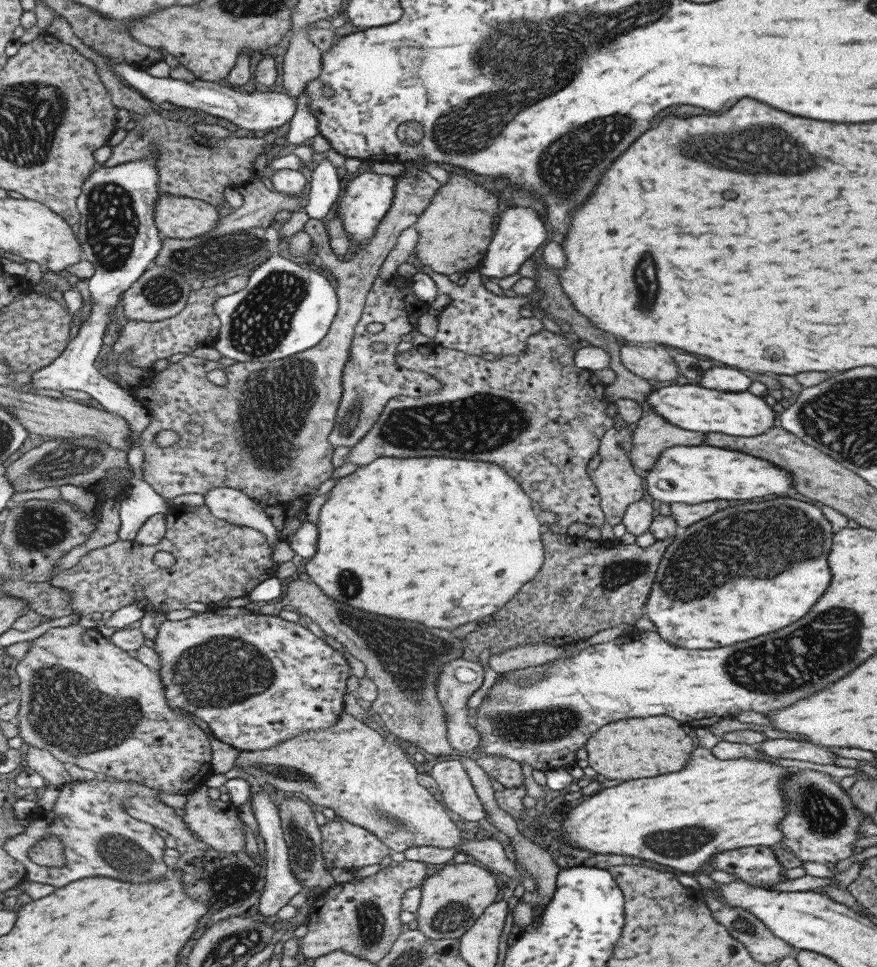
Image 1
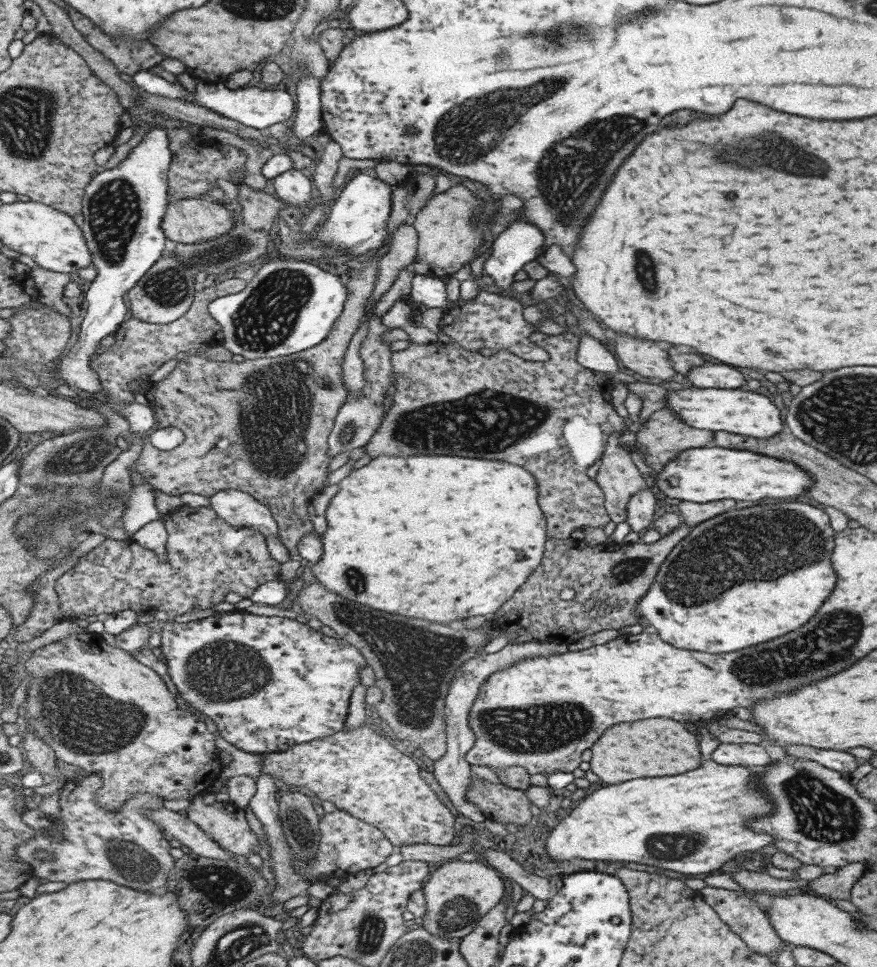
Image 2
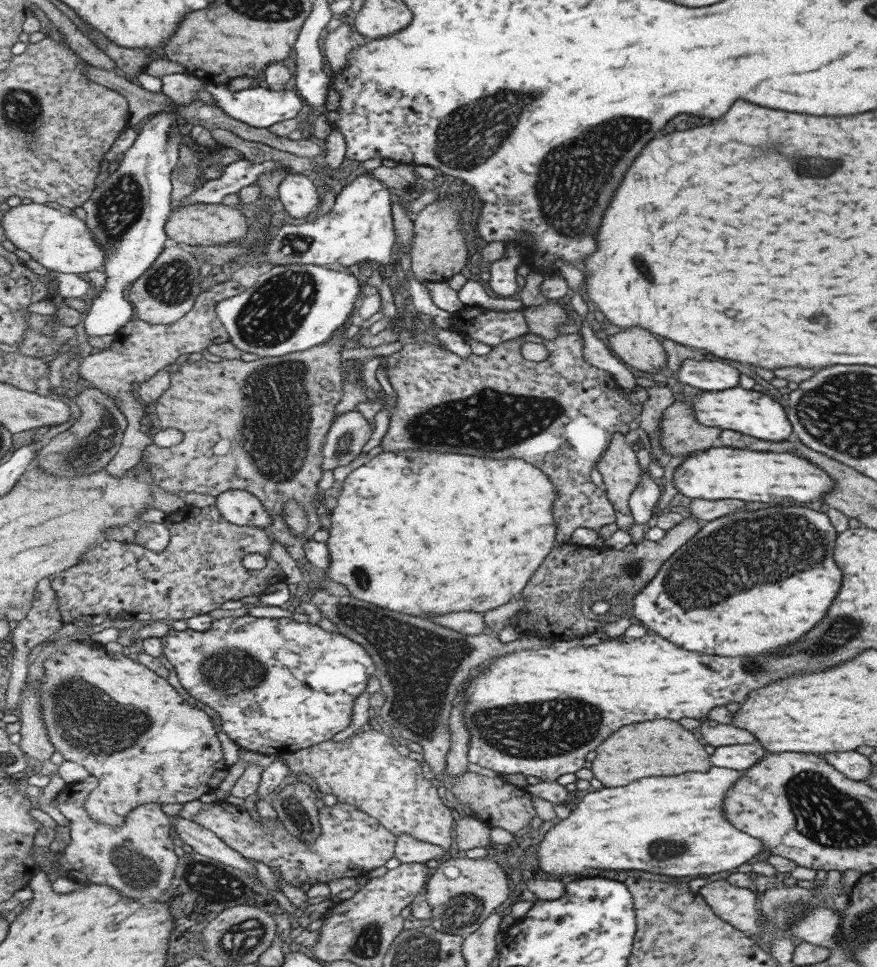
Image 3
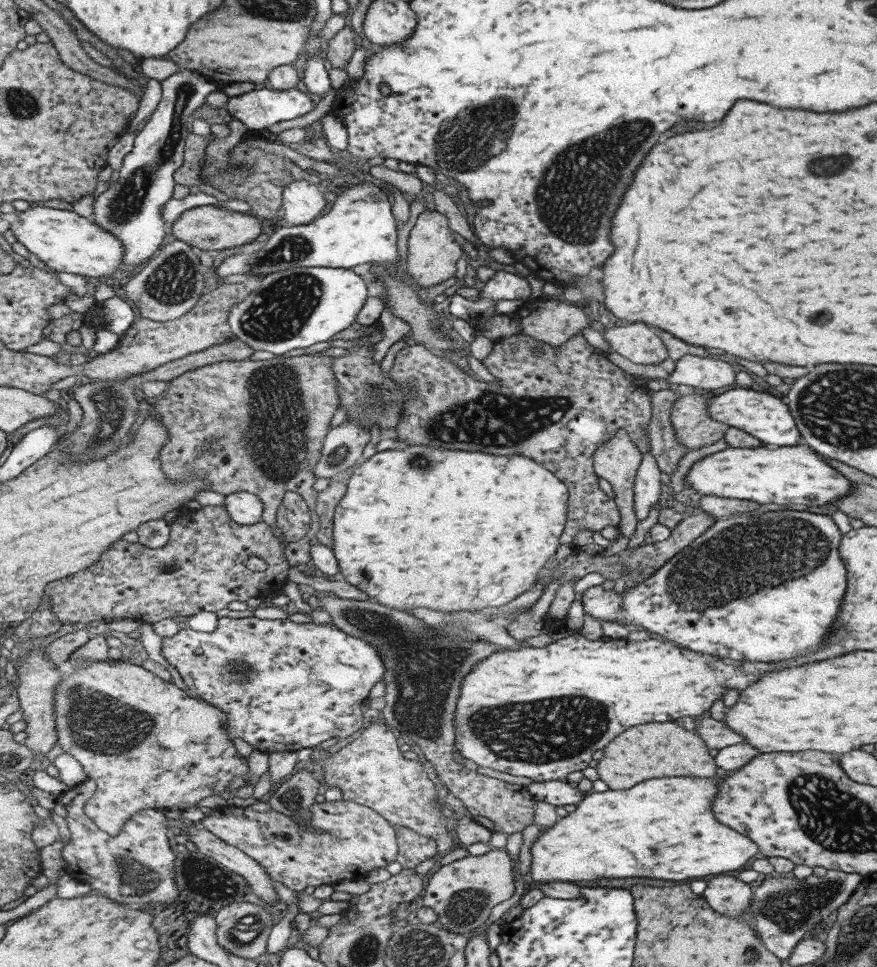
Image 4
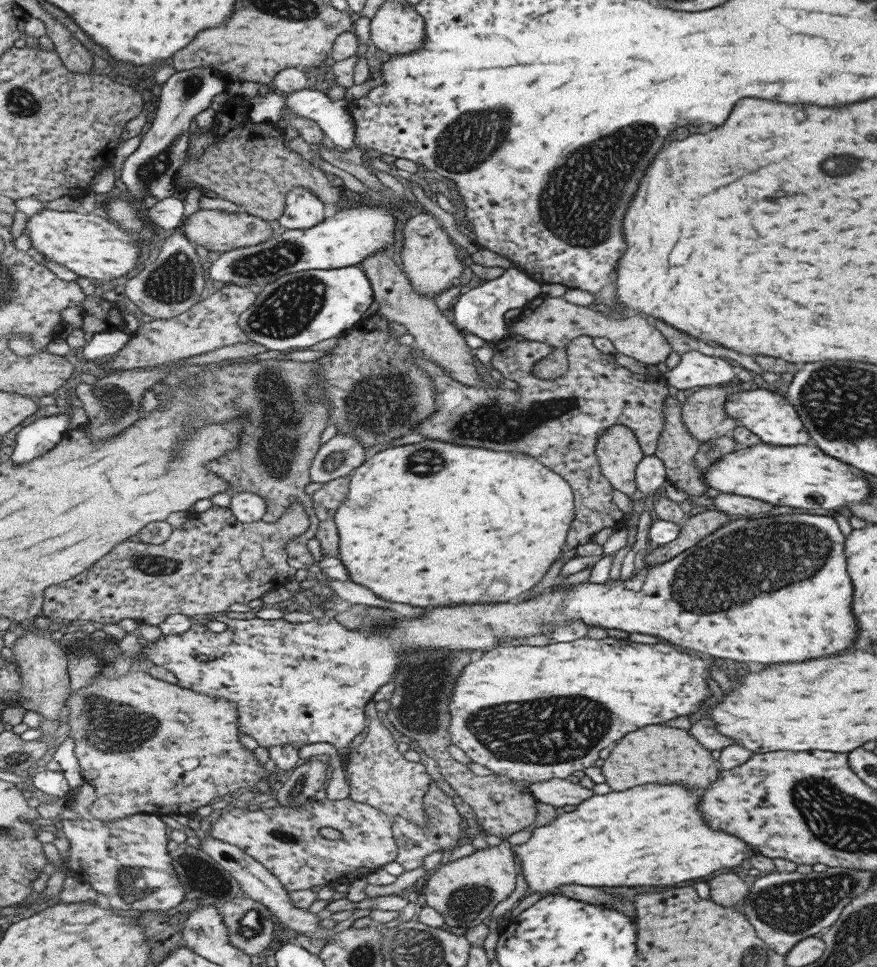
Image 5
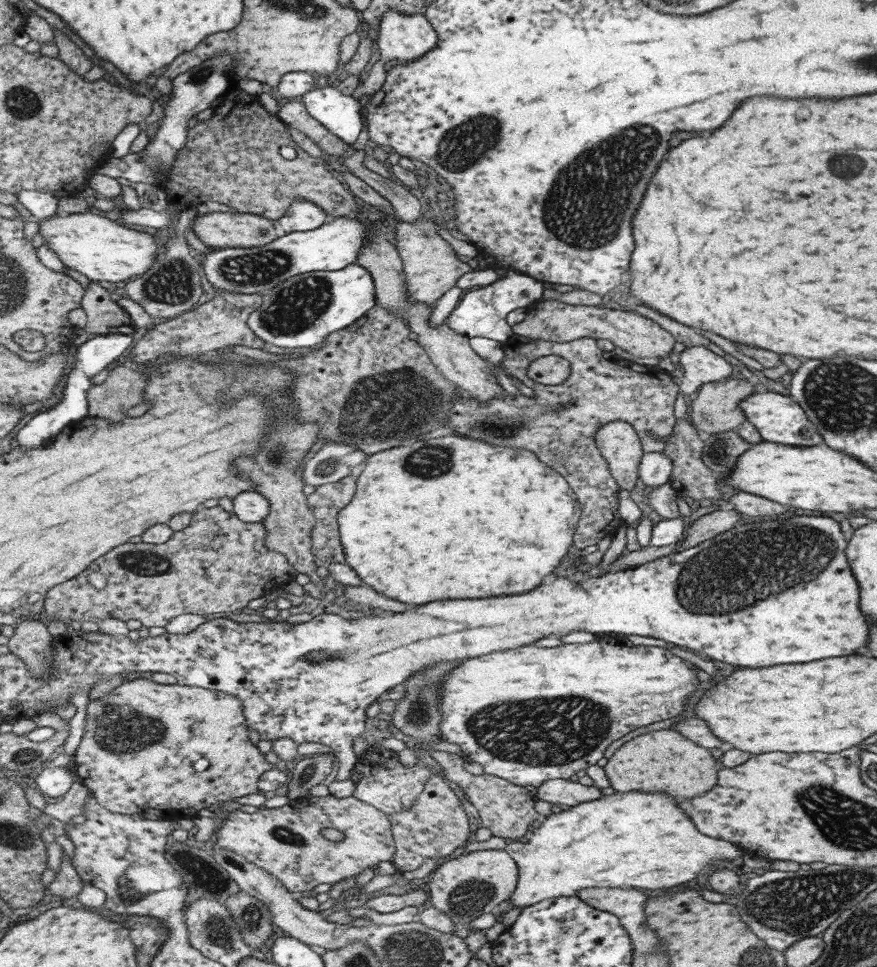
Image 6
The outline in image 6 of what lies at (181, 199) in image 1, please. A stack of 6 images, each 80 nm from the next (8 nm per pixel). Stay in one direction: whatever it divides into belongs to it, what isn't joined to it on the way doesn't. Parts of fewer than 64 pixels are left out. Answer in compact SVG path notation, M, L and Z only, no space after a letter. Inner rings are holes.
M210 212L192 222L192 230L208 249L255 248L272 243L277 238L273 220L257 213Z

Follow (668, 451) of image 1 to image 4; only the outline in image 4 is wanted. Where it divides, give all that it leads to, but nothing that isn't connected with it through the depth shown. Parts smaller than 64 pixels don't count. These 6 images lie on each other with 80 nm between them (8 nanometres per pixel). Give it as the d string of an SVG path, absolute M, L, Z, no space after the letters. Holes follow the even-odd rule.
M807 445L757 448L727 447L696 460L680 478L705 496L751 500L759 504L823 506L852 491L852 484Z

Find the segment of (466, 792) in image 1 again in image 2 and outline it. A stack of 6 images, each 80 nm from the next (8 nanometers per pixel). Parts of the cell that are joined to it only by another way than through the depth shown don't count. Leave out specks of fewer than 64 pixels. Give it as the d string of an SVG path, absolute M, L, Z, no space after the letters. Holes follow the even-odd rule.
M527 641L524 643L507 644L497 652L479 654L477 657L470 658L468 661L462 662L458 668L454 679L450 680L447 692L444 696L444 723L446 734L446 751L443 757L433 764L433 777L439 783L439 786L449 798L451 807L459 814L473 820L473 822L483 821L484 814L479 812L479 808L471 802L467 802L464 796L470 785L470 765L465 761L465 754L473 747L475 736L471 732L468 723L468 712L472 702L478 694L480 684L494 672L507 668L509 664L515 664L518 660L530 658L531 656L547 656L555 652L563 653L567 651L567 644L565 643L551 643L551 642L534 642Z

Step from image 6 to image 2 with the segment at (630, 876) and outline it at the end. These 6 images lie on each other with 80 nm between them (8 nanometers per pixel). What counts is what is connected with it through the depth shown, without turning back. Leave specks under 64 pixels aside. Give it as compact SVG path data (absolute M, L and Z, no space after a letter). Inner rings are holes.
M713 760L701 762L701 768L683 772L679 776L639 778L619 784L599 785L590 794L576 802L571 810L546 837L545 848L555 862L571 861L571 858L601 862L635 862L651 864L655 868L696 875L718 871L726 862L747 851L758 851L774 840L771 835L756 833L747 825L748 820L760 818L773 808L770 798L755 790L753 776L758 769L741 766L721 766Z

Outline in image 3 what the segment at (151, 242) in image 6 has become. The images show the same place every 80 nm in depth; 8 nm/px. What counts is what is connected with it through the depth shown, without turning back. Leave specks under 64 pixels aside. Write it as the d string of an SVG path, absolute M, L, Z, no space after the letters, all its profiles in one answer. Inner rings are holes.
M32 202L7 209L2 218L2 228L6 238L17 249L28 253L49 271L83 276L87 272L105 270L107 253L93 238L86 221L75 215Z

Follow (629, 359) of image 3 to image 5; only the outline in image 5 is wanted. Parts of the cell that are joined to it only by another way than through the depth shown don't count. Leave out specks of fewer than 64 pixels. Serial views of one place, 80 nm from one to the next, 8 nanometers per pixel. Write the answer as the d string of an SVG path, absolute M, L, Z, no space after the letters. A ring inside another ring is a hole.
M544 294L537 295L532 301L521 307L521 314L517 322L509 325L510 334L522 336L524 339L547 343L553 346L545 358L534 363L531 374L541 380L555 380L560 378L567 371L567 358L565 345L577 336L603 336L615 348L615 352L625 354L634 358L643 365L664 362L671 352L669 344L662 337L662 334L653 326L649 325L643 318L633 314L631 317L613 318L607 314L605 308L590 310L587 306L569 304L561 297L548 297Z

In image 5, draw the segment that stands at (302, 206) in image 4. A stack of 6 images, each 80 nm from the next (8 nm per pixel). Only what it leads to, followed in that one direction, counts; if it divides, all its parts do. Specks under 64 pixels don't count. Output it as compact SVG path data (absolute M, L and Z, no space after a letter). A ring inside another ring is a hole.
M294 188L286 200L284 215L278 219L286 229L306 229L319 224L330 215L330 208L311 189Z

